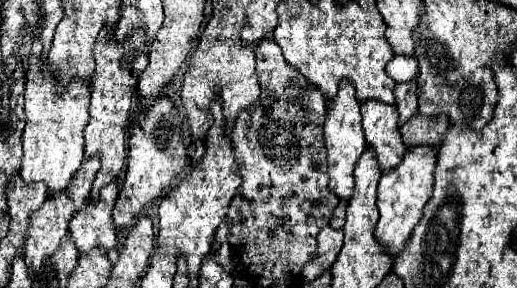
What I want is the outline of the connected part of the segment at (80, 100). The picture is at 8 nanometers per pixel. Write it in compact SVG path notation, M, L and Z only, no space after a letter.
M41 43L33 45L33 55L29 57L29 71L25 83L25 115L27 125L23 131L23 163L21 179L31 183L45 183L47 195L53 197L65 191L81 167L83 161L83 129L89 121L89 99L91 91L85 83L71 83L65 95L57 95L53 73L41 63Z

